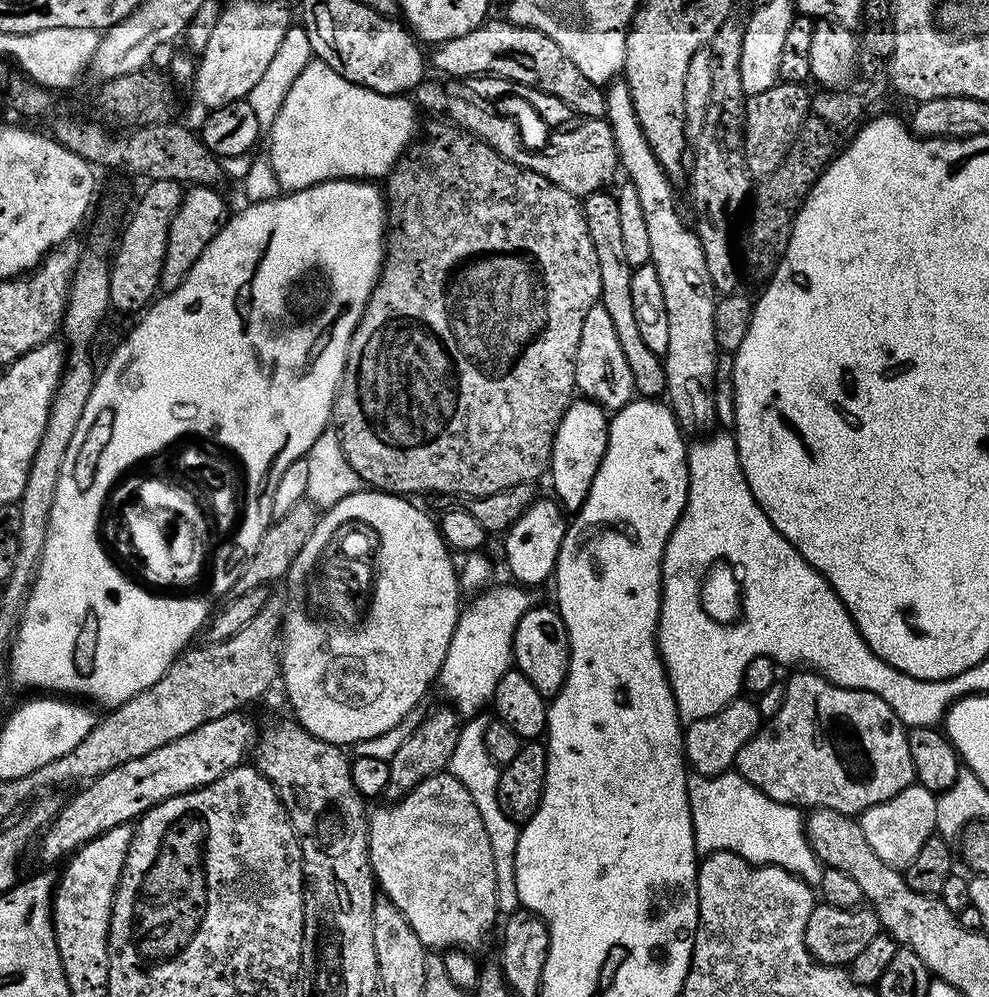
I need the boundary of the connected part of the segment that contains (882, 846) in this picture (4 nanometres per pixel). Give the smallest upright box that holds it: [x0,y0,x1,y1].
[858,782,937,870]

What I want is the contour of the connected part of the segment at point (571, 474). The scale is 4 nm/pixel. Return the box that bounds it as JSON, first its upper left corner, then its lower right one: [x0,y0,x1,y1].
[551,398,609,513]

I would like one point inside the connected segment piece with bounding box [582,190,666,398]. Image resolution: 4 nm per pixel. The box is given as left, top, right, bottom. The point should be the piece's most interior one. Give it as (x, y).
(600, 209)

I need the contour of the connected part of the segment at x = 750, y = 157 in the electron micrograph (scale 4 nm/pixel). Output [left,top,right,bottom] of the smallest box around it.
[743,82,812,177]

